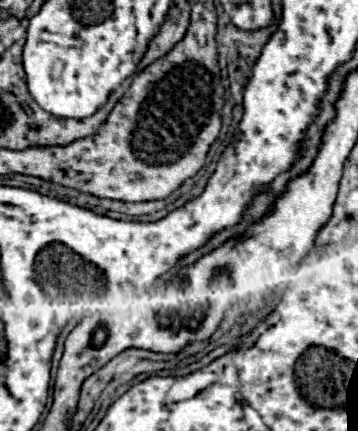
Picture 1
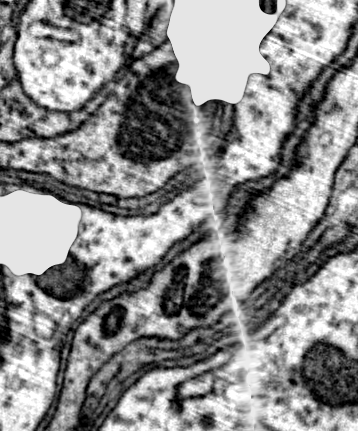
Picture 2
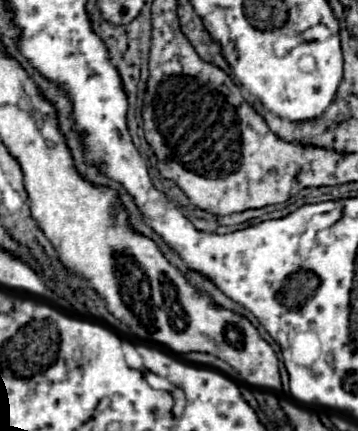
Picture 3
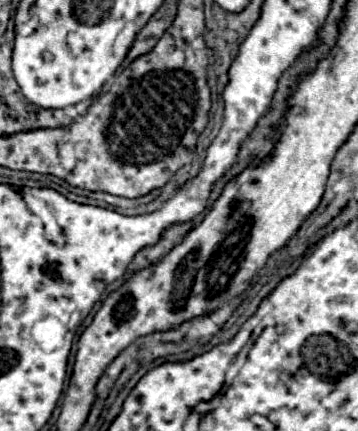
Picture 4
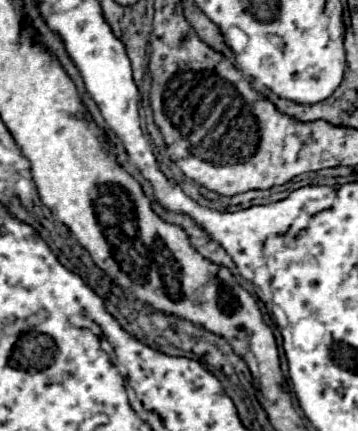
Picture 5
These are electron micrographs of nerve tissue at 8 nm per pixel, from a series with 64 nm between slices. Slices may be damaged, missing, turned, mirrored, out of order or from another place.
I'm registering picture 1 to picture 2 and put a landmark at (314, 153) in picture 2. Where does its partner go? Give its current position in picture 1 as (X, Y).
(319, 148)

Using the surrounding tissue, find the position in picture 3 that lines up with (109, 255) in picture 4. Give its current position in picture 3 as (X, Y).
(242, 273)

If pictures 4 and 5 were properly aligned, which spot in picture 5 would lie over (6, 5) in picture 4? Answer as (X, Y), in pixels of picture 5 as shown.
(351, 5)

